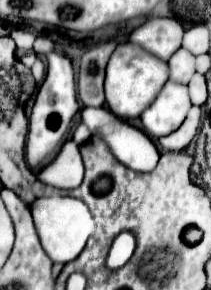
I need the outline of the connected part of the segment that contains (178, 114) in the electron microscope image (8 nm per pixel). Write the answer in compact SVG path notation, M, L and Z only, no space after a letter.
M168 81L154 103L140 115L144 133L152 139L158 139L176 131L182 125L190 107L192 103L186 85Z

